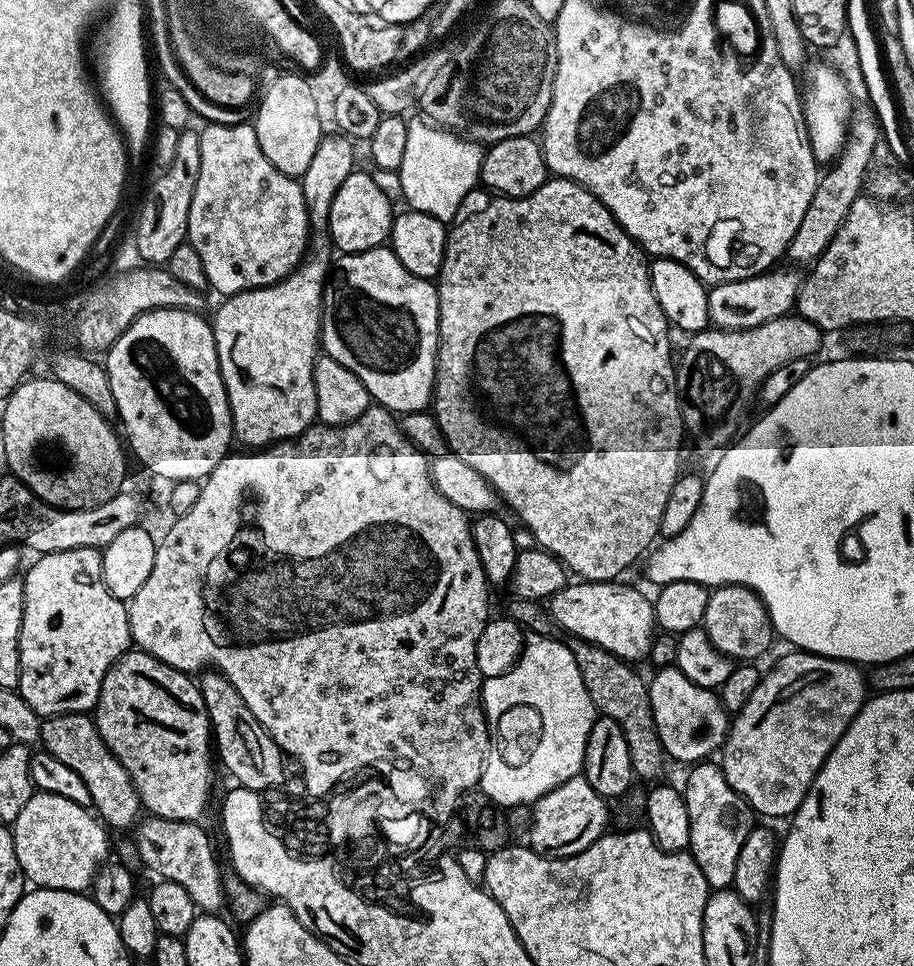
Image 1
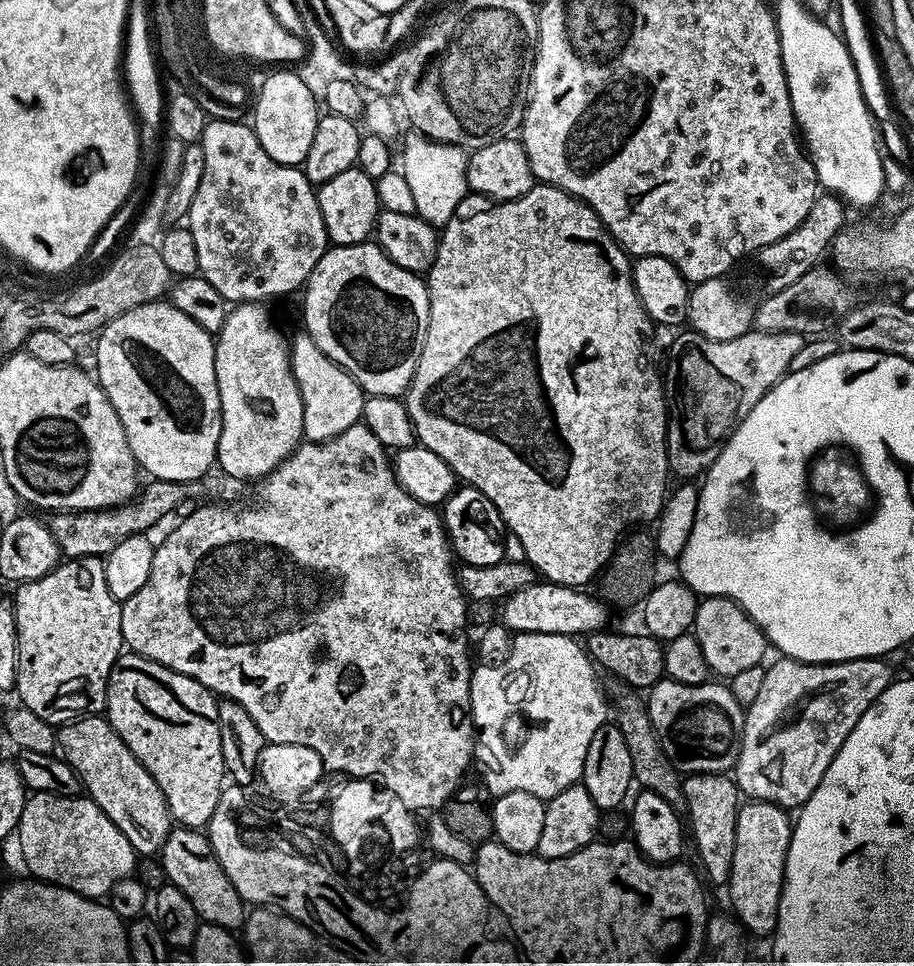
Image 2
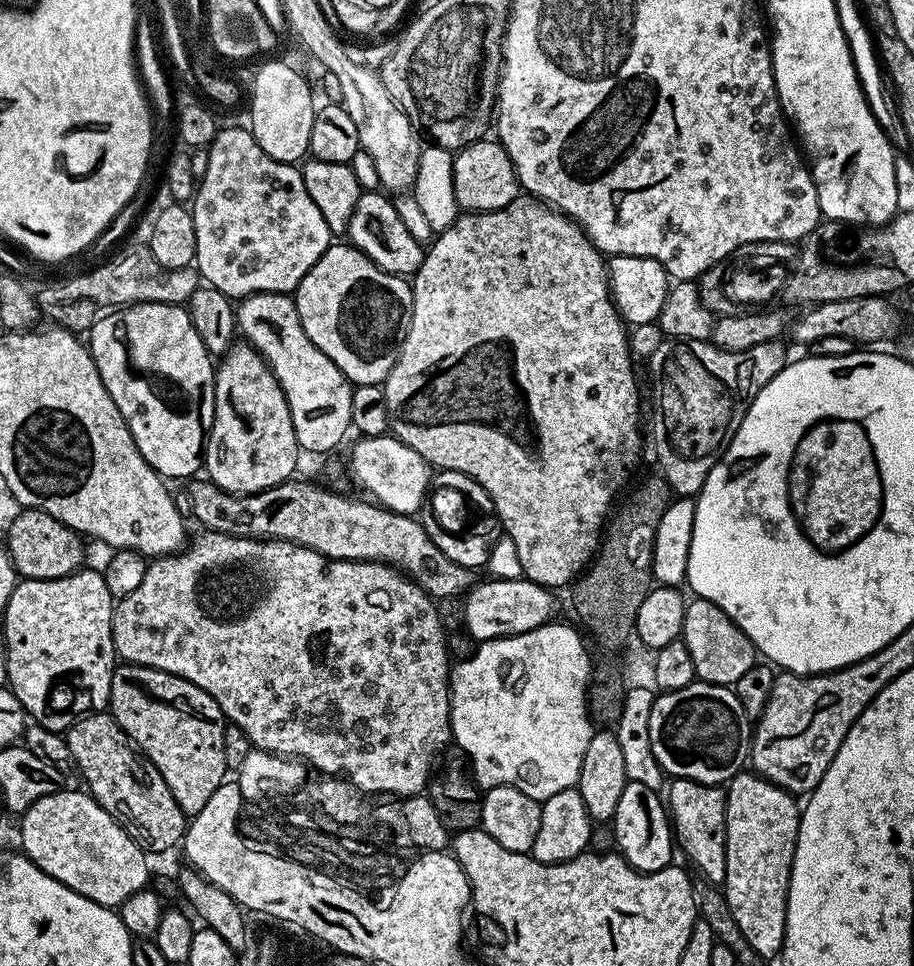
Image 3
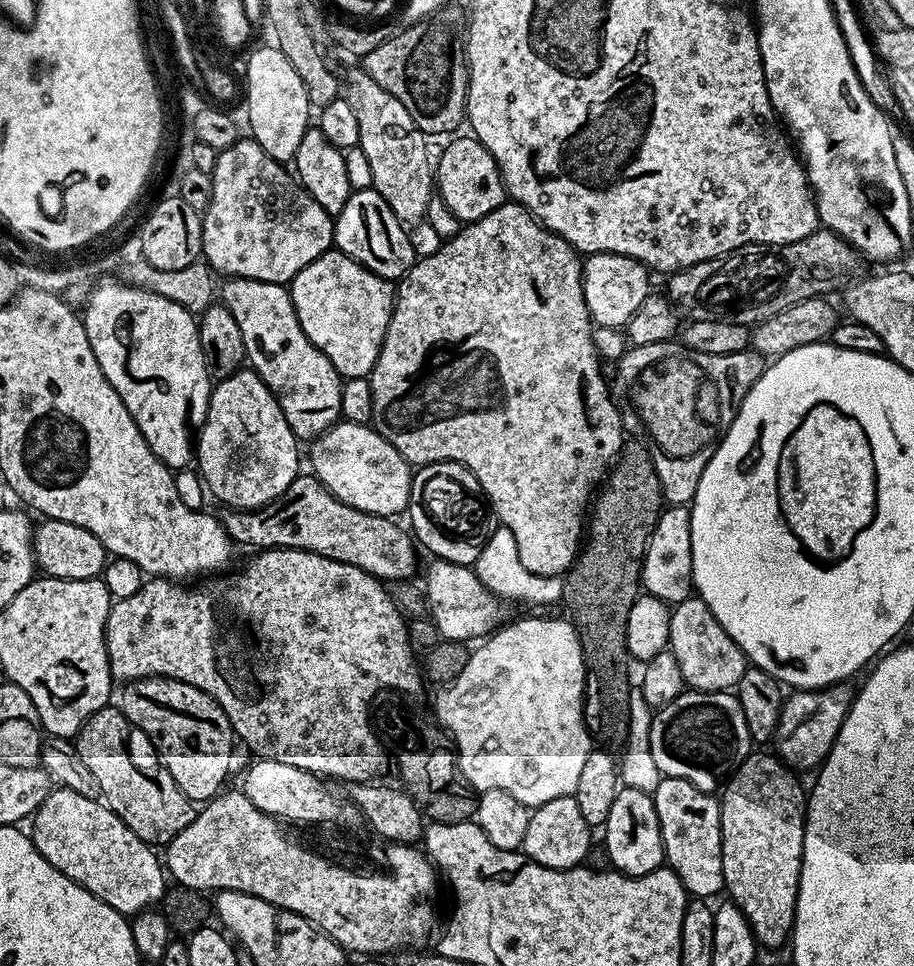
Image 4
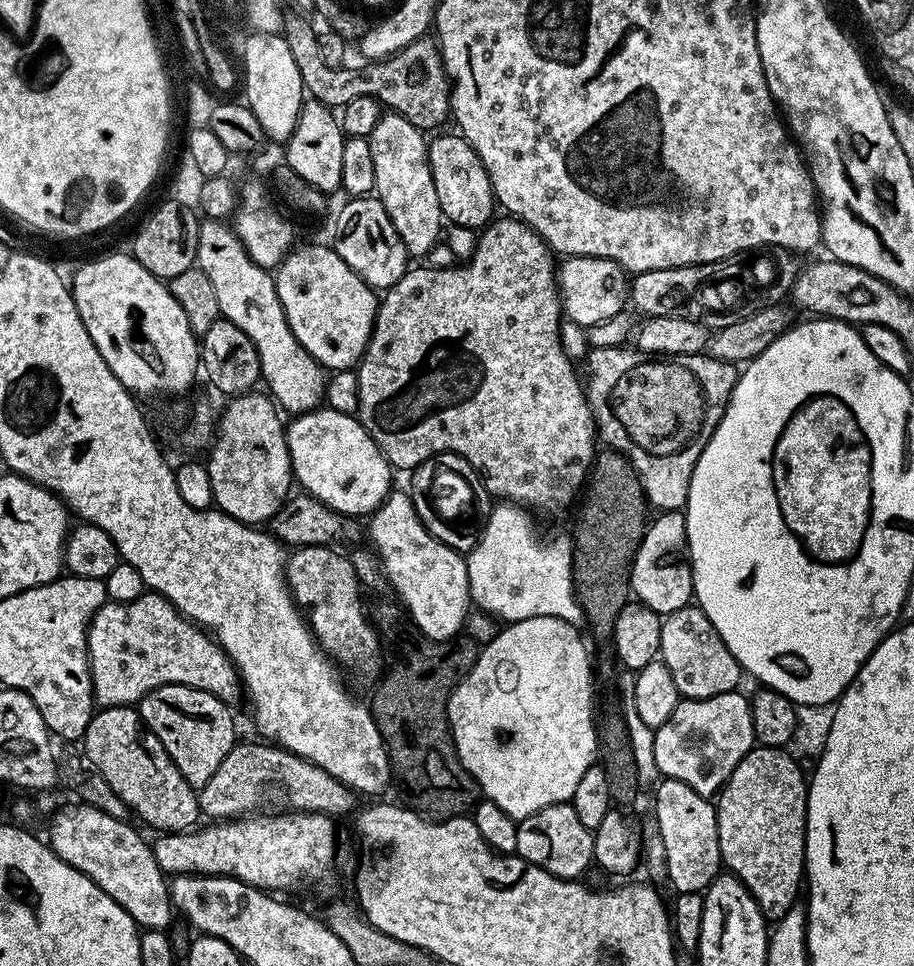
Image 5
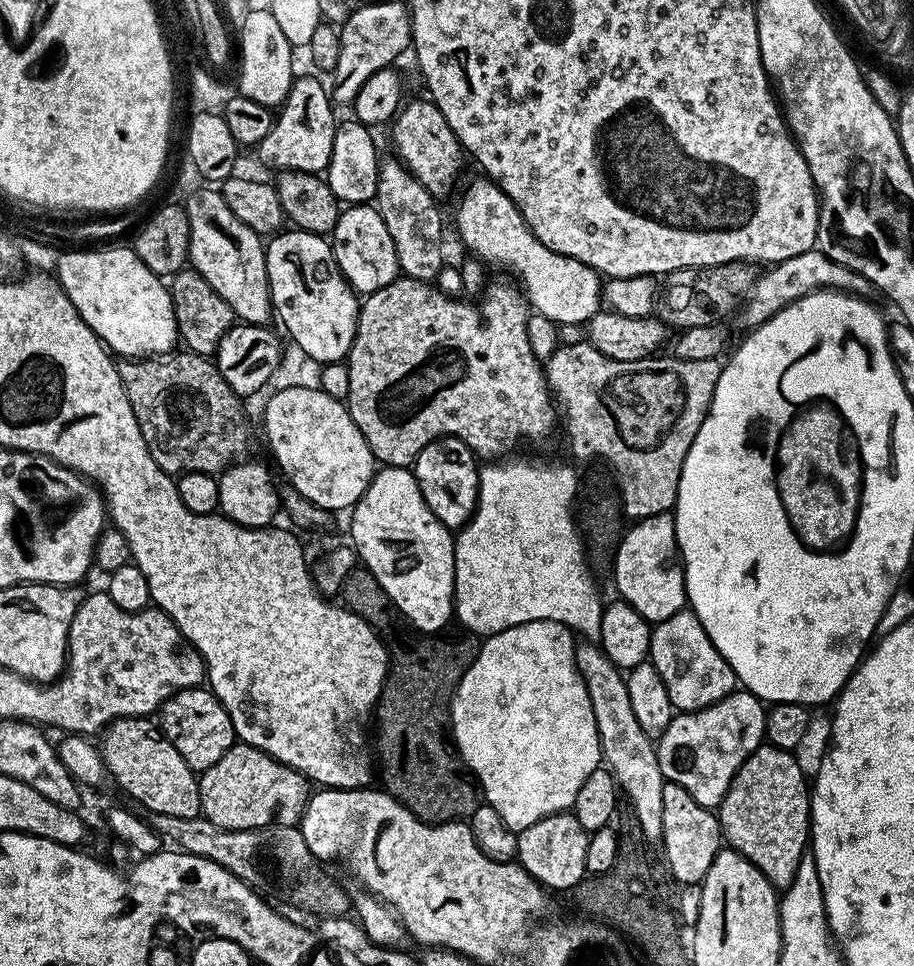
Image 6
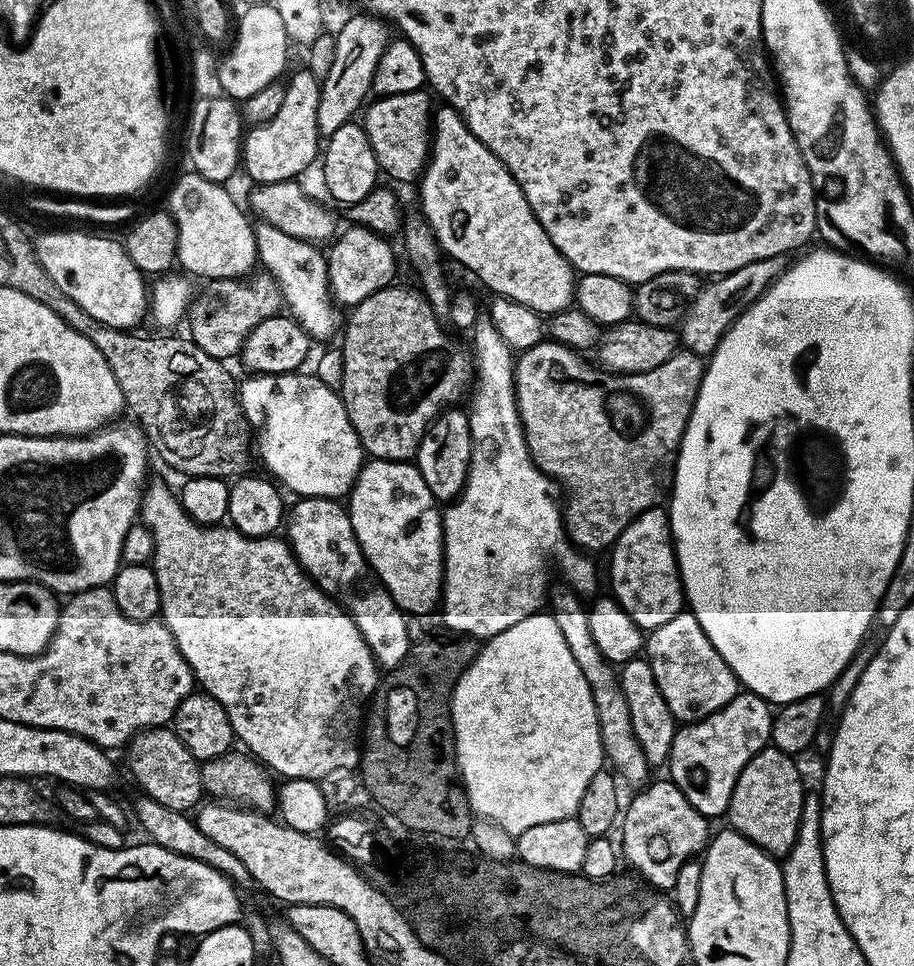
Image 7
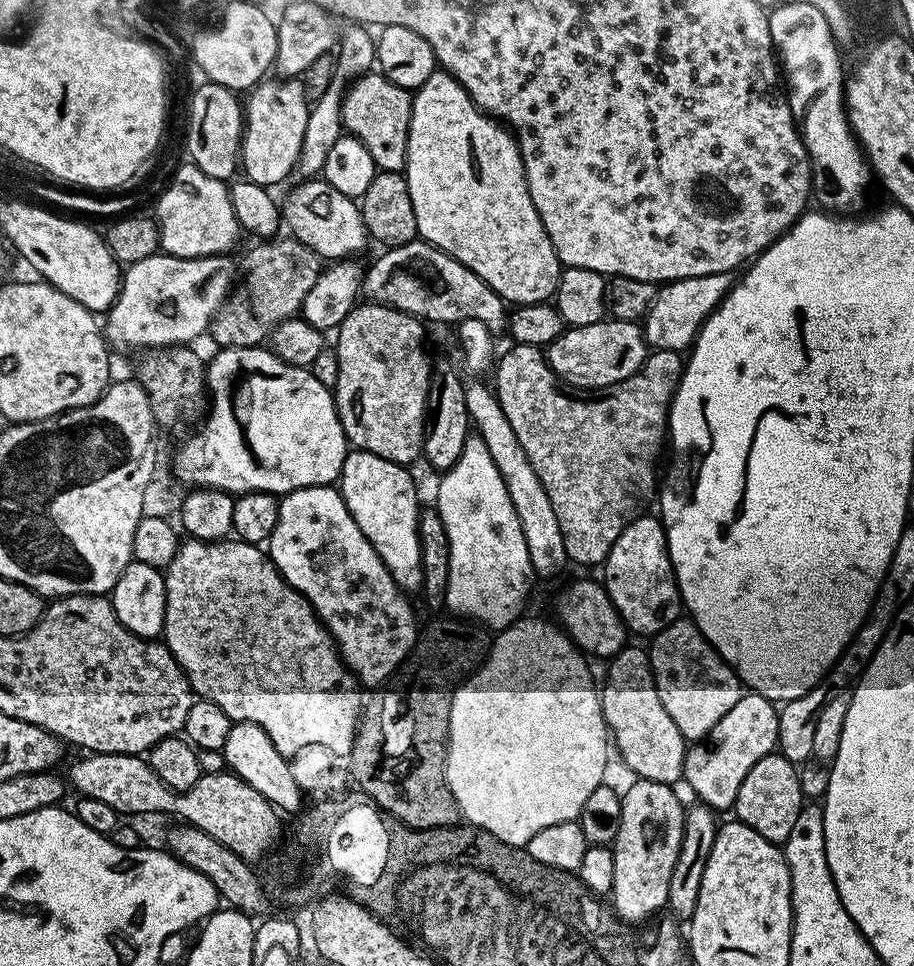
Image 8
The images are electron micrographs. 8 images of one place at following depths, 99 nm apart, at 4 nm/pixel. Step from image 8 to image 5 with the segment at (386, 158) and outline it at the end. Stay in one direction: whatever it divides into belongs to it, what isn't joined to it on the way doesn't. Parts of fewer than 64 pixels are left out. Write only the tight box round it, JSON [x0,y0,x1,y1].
[427,134,497,229]

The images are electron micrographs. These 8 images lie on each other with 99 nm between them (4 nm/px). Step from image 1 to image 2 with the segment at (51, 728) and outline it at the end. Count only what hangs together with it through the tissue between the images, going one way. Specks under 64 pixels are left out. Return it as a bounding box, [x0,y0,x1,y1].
[58,715,174,857]

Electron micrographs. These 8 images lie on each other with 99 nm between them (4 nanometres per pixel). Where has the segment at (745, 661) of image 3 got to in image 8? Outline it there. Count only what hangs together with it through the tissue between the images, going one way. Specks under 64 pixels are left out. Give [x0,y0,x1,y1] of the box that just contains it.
[647,618,742,742]

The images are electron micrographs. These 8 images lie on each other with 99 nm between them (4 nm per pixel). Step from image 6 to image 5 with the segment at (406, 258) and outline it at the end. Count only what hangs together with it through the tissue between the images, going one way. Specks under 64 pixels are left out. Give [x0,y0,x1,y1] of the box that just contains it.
[366,112,444,258]

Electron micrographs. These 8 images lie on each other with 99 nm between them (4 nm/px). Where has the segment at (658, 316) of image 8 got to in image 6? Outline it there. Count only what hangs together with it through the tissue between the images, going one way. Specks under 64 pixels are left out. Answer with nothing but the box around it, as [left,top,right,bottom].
[743,250,870,330]

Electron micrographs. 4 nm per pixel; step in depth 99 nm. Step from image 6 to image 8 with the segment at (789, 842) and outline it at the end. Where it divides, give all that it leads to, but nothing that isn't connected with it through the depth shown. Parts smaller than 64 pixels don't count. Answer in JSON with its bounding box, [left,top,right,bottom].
[734,751,806,845]

